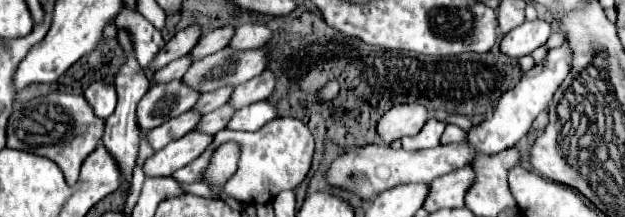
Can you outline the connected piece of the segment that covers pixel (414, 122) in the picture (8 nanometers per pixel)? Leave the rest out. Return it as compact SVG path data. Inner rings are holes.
M419 103L395 105L377 121L379 141L389 145L395 139L417 135L427 121L427 109Z

